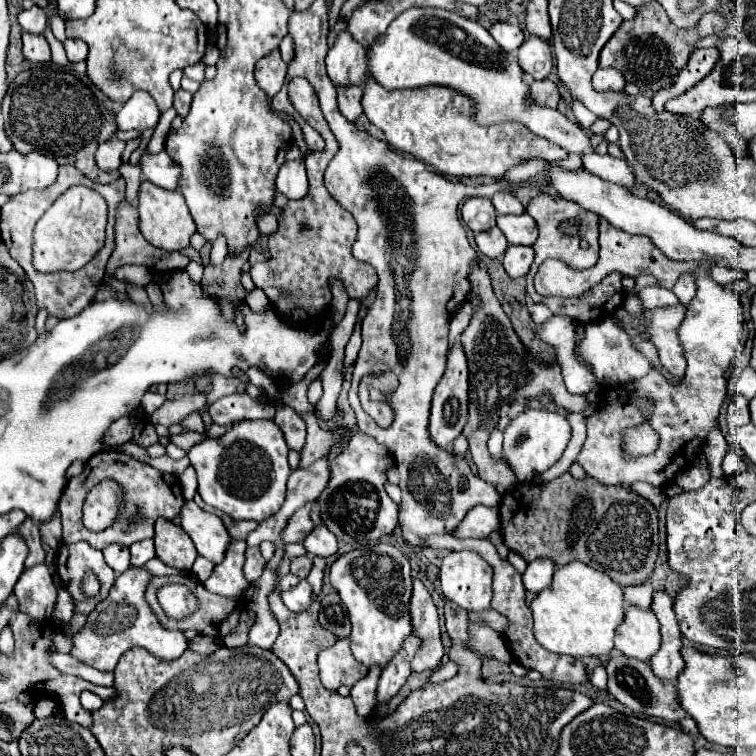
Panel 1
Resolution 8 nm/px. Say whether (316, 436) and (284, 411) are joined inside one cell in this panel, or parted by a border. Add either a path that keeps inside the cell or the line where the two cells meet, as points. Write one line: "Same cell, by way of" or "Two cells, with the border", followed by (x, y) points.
Two cells, with the border (298, 414), (302, 418), (304, 425), (306, 425), (307, 431), (306, 440), (304, 441), (304, 446), (301, 448), (300, 452)

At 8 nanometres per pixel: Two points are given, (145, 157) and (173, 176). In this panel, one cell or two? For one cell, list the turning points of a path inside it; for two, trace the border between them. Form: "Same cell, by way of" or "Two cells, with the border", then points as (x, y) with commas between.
Same cell, by way of (150, 165)

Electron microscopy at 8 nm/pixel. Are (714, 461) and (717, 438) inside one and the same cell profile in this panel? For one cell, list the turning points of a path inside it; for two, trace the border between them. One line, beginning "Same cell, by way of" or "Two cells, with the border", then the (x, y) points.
Same cell, by way of (721, 449)

